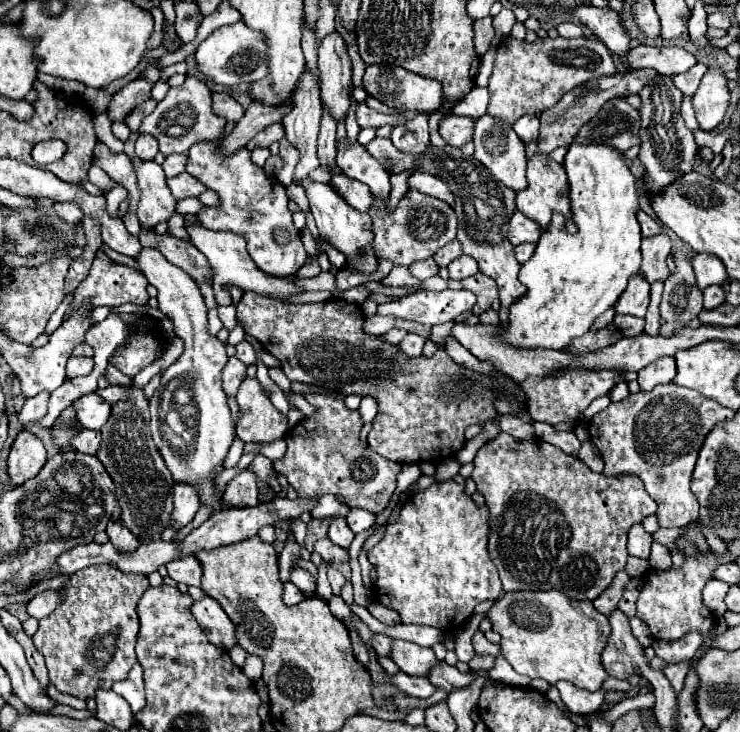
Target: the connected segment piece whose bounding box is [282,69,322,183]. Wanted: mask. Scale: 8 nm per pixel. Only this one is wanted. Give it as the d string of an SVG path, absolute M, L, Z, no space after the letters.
M304 71L300 85L294 93L294 109L282 119L282 125L286 129L286 139L298 147L298 151L302 153L296 171L294 171L294 181L300 183L304 177L308 177L308 173L312 169L316 169L318 157L316 157L316 141L318 141L318 131L320 131L320 117L322 117L322 99L320 99L320 87L318 87L318 77L312 71Z

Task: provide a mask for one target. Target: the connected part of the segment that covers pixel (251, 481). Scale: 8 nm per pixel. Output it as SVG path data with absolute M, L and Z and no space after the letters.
M242 471L234 477L224 491L224 499L230 507L244 507L244 505L258 505L258 487L254 475L250 471Z

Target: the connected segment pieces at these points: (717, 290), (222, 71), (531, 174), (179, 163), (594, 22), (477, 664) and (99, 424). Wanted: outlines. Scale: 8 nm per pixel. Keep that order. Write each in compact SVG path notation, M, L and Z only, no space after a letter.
M710 285L704 289L704 309L714 309L724 303L724 291L720 285Z
M238 21L234 25L224 25L210 33L196 49L198 69L204 77L222 85L238 85L252 83L268 75L268 59L266 59L266 41L264 35L246 27L246 23Z
M534 155L532 159L528 159L528 167L526 167L526 179L528 179L528 187L516 193L516 207L520 213L524 213L528 219L536 221L542 231L550 225L552 221L552 213L562 213L566 217L566 231L576 233L578 227L574 227L572 221L572 209L570 209L570 199L568 199L568 177L562 165L554 163L548 155Z
M182 153L182 155L170 155L162 163L166 177L174 177L174 175L182 173L184 171L184 165L186 165L186 153Z
M578 5L578 7L572 9L572 15L578 21L582 21L584 25L588 25L588 29L594 35L598 35L612 53L620 55L622 63L626 65L626 51L630 49L628 47L630 37L622 29L620 17L618 17L616 11L612 11L610 7L598 9L598 7L592 7L592 5Z
M475 655L469 662L469 669L473 671L477 671L480 669L488 670L494 664L495 657L492 655Z
M88 393L80 397L78 401L74 401L74 407L76 407L78 423L86 429L96 429L96 431L100 431L106 425L106 419L110 417L112 411L112 403L104 401L96 393Z

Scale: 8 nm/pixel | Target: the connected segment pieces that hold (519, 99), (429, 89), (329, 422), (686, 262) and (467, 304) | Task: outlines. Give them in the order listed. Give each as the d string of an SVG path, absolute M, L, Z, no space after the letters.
M504 37L496 49L496 61L494 61L494 71L490 75L490 105L488 113L494 117L504 119L506 123L514 125L522 115L538 115L572 87L596 79L602 75L612 75L616 73L614 61L608 55L608 49L602 43L590 41L586 37L580 39L536 39L534 43L518 41L514 37Z
M386 63L366 67L364 89L368 95L376 97L378 101L382 101L394 109L416 109L416 111L428 113L428 111L438 109L442 103L442 85L438 81L420 77L412 71L406 71L406 69L394 67L394 65L386 65Z
M306 395L306 399L318 409L318 415L304 419L288 431L284 437L288 451L284 459L274 463L274 469L286 475L288 483L300 497L332 493L342 497L346 505L366 509L370 513L380 513L386 509L396 489L396 475L400 473L402 465L376 455L372 449L360 447L360 413L346 409L342 399L324 395Z
M672 253L676 259L676 273L664 283L660 317L664 325L660 335L674 335L674 331L686 327L702 311L702 291L696 285L690 257L686 253Z
M418 291L392 303L378 305L378 315L394 315L400 319L412 319L424 325L438 325L454 321L458 315L472 311L476 295L472 291Z

